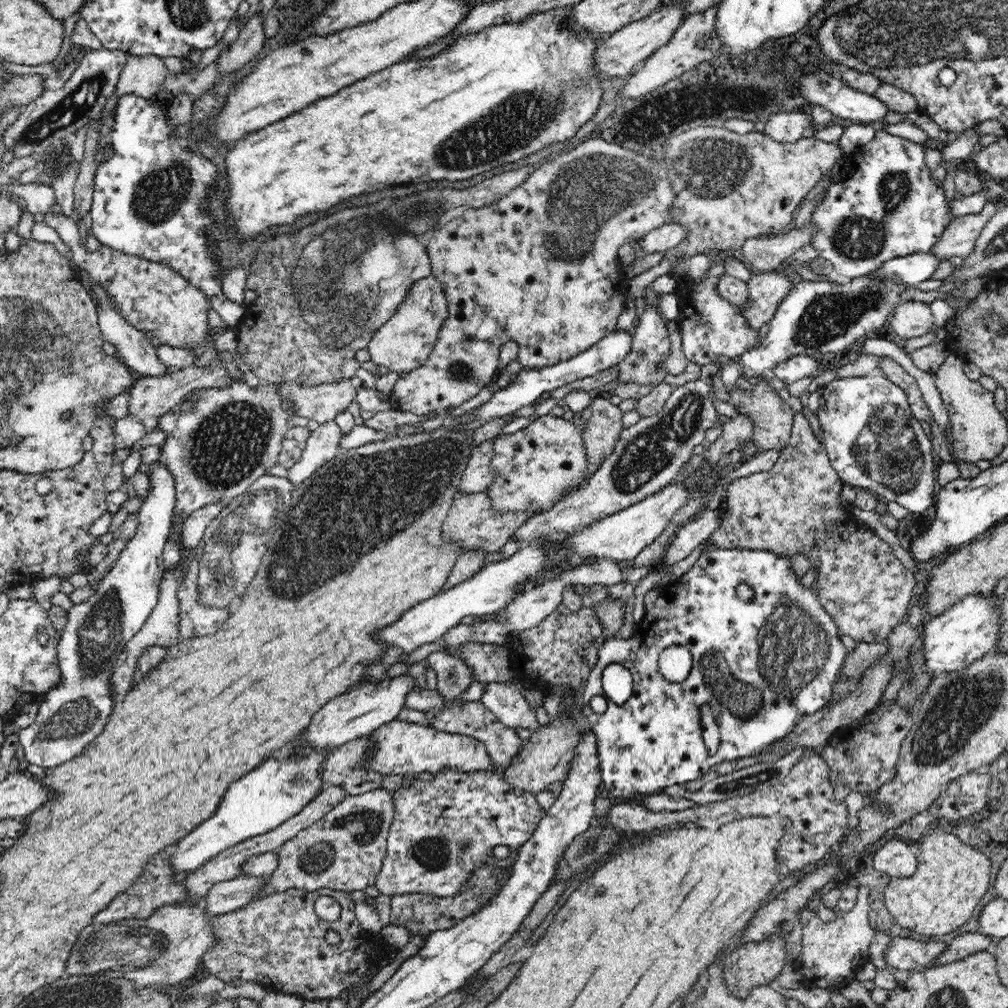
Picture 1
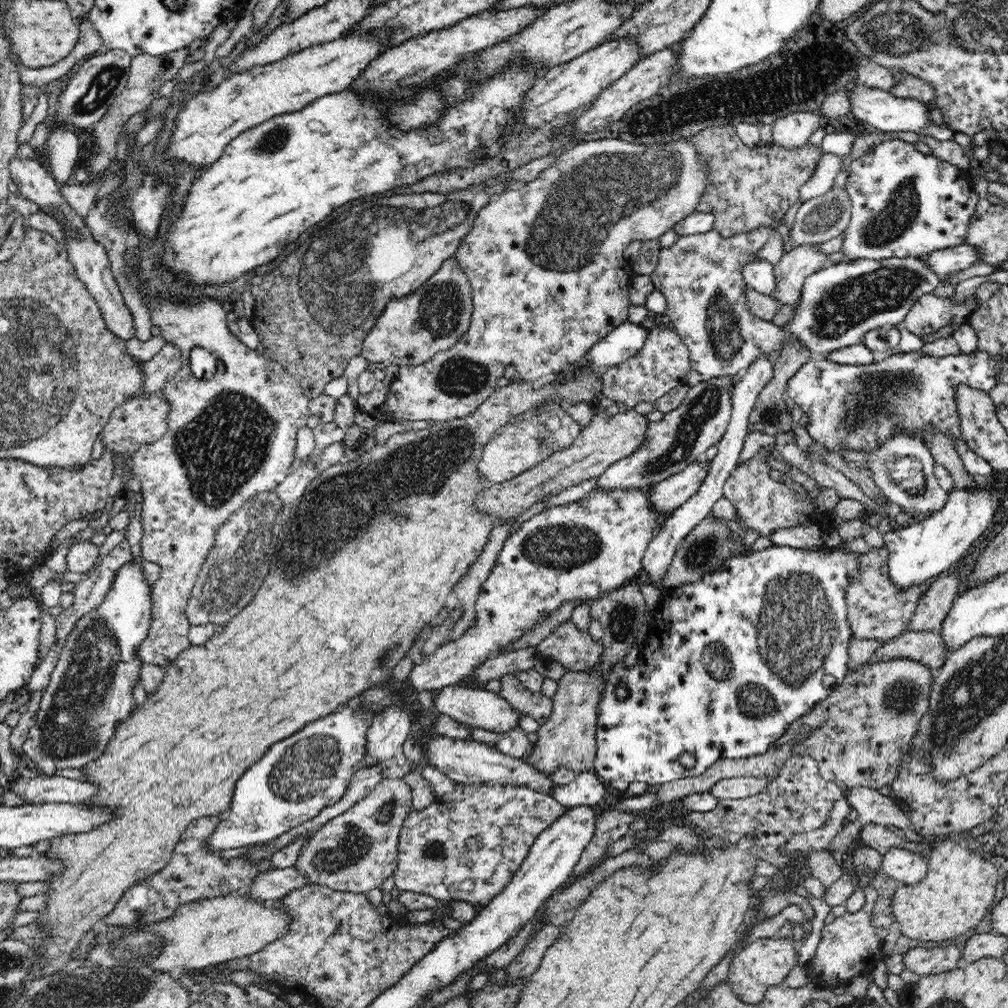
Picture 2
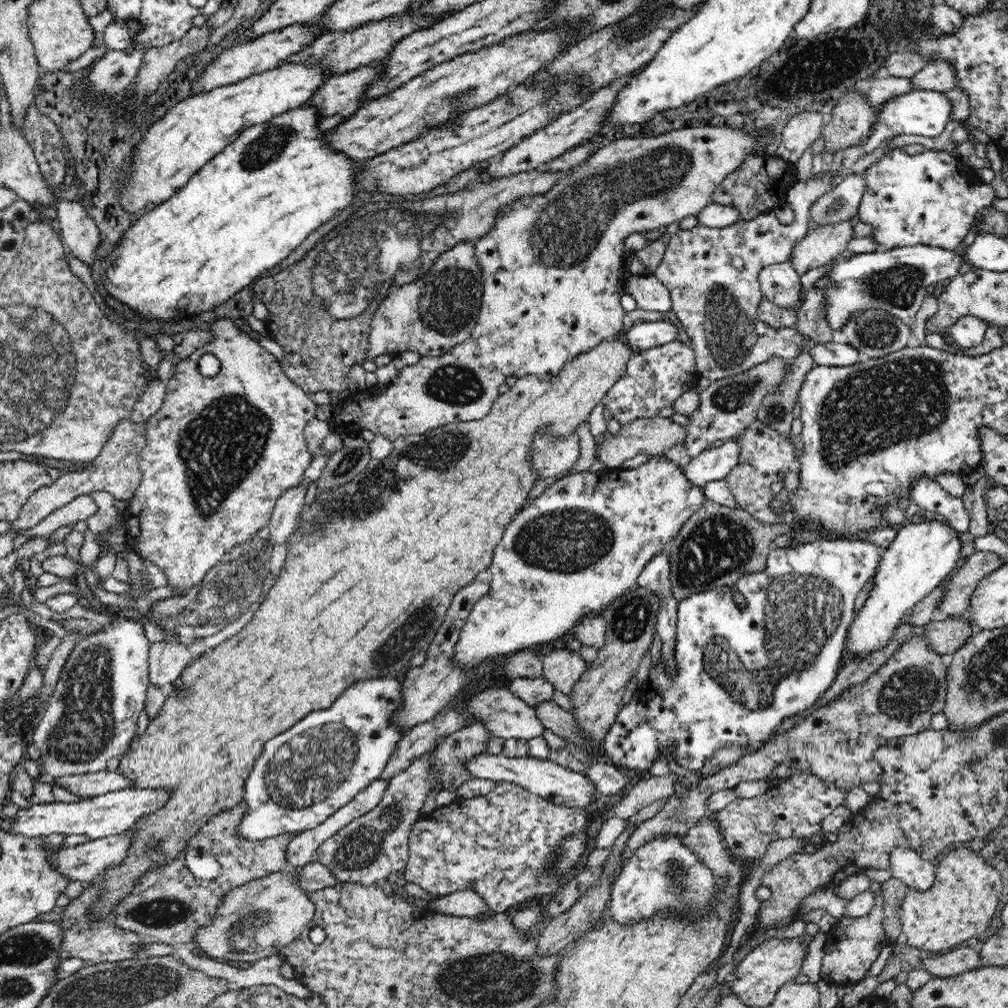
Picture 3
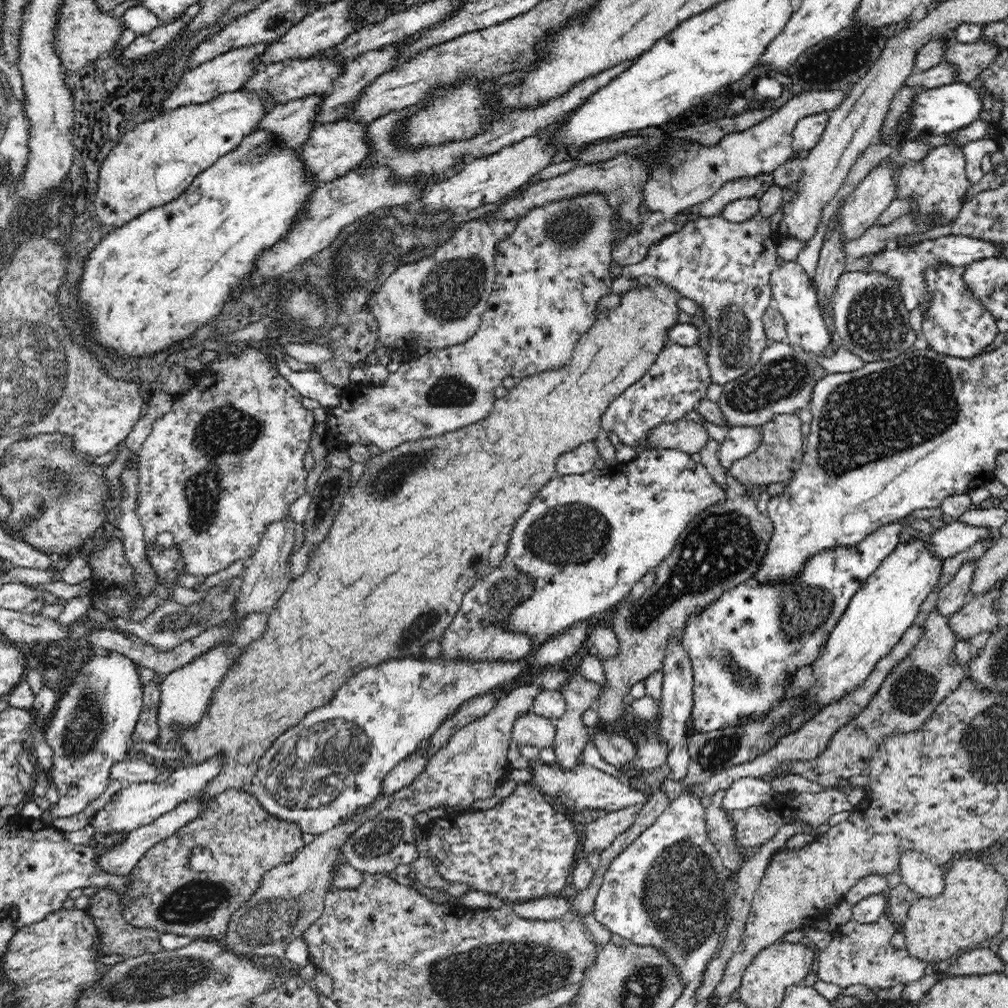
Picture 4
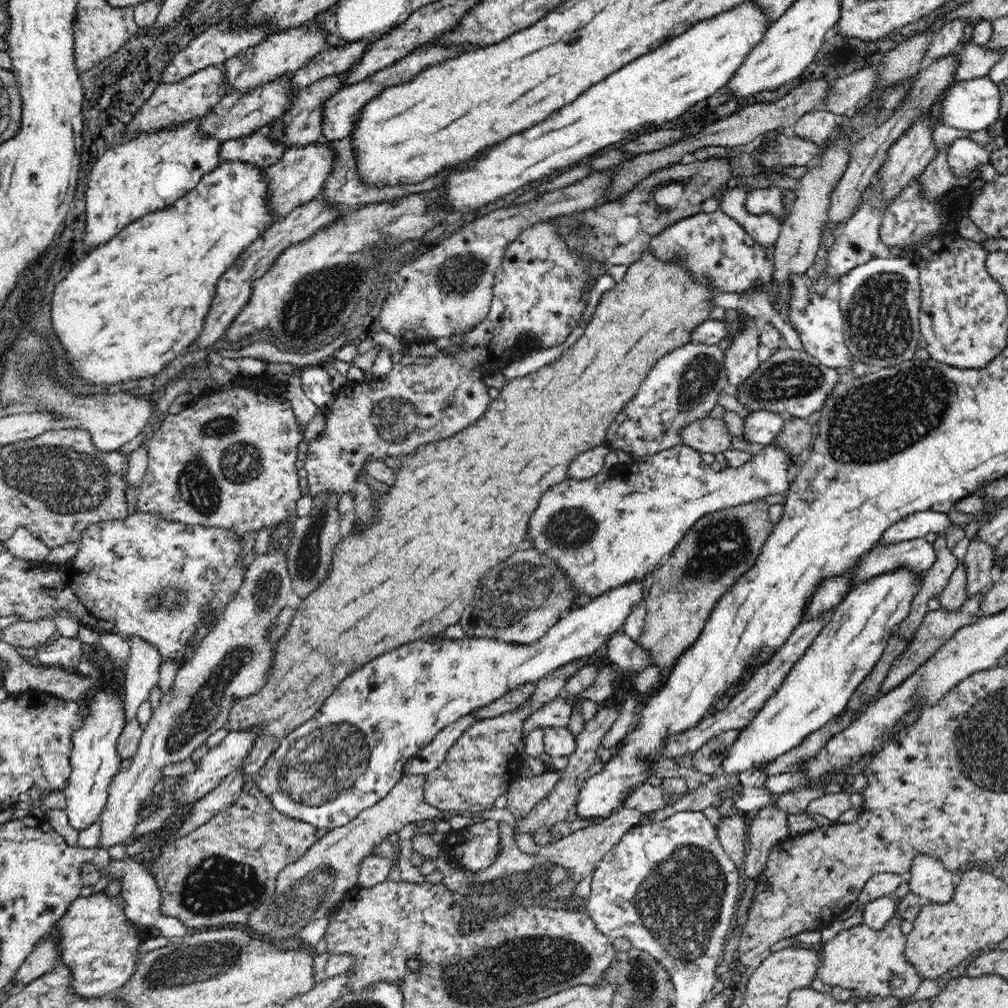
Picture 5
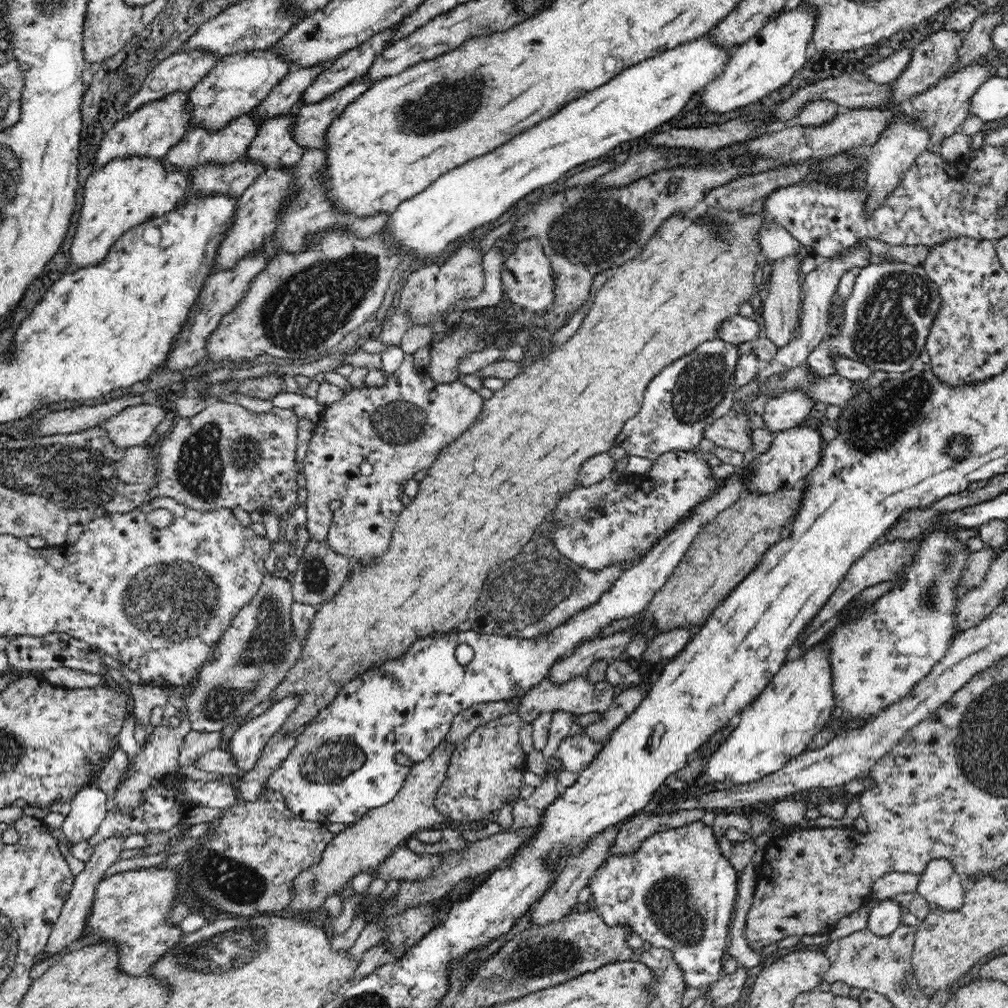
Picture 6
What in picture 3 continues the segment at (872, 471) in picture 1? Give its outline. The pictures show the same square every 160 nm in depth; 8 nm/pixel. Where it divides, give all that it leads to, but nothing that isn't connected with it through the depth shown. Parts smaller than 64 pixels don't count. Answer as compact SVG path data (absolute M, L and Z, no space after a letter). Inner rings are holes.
M928 477L914 480L911 488L911 501L927 510L928 516L942 518L958 533L969 528L970 515L961 498L950 495L938 481Z

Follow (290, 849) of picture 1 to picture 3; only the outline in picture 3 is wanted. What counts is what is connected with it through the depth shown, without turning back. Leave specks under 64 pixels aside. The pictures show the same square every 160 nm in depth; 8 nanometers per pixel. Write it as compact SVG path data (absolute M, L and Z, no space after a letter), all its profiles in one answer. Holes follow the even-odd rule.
M471 720L464 728L458 732L452 733L444 738L444 742L436 746L434 750L428 751L419 759L416 759L404 772L390 779L390 786L382 798L379 806L376 806L372 812L368 812L366 816L356 818L354 822L344 825L334 836L328 838L318 848L315 854L315 860L325 864L335 877L341 882L361 882L368 886L374 882L382 882L390 872L396 872L406 866L410 857L410 831L414 823L422 816L421 807L425 802L429 793L436 794L439 790L447 789L449 792L456 793L459 788L468 780L474 780L474 777L469 771L469 762L476 756L487 753L487 742L494 737L488 730L488 727L483 723L483 720Z

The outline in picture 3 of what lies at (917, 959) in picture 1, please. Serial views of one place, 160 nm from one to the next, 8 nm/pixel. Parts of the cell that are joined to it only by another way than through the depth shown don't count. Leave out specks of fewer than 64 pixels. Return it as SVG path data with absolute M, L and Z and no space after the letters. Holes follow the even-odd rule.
M954 948L953 952L939 958L924 960L924 968L933 978L951 977L964 971L982 967L980 953L972 948Z

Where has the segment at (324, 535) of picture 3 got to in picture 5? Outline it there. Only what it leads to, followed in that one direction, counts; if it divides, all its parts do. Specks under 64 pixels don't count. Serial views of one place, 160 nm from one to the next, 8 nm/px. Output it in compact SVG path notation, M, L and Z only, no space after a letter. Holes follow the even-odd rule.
M644 248L642 255L636 262L627 266L626 274L622 276L620 282L615 282L610 290L603 292L600 296L596 312L584 334L578 338L578 341L564 351L558 360L550 362L543 366L537 372L532 372L527 376L516 378L506 382L499 392L499 396L488 404L488 410L484 416L476 422L467 426L463 431L458 432L455 436L432 442L424 447L417 448L413 455L402 456L403 463L400 469L395 471L395 483L388 495L378 495L375 500L379 504L379 519L362 532L351 532L349 535L342 536L342 540L335 548L328 578L322 586L314 589L296 610L288 632L275 644L275 655L270 676L266 684L255 694L249 697L236 699L232 703L232 708L227 718L226 728L231 731L246 730L257 726L260 736L256 737L253 749L246 757L241 766L244 775L256 775L256 773L266 764L268 757L278 748L280 741L295 728L310 720L324 704L324 701L334 692L334 689L353 672L356 672L367 662L374 660L377 656L386 654L395 648L400 648L402 642L412 642L412 640L433 639L432 634L444 632L446 626L454 626L458 623L463 615L464 609L471 603L476 589L480 585L482 578L486 575L484 572L489 571L493 566L506 560L511 554L518 551L518 544L526 542L529 536L529 520L540 496L552 486L558 484L560 480L568 478L568 466L570 462L580 456L586 450L594 450L598 446L607 443L606 435L608 427L616 420L620 411L636 396L640 385L643 384L650 370L656 366L656 362L666 356L676 348L682 348L686 344L692 343L692 334L696 332L696 326L709 319L711 312L716 308L716 296L720 296L719 290L715 288L713 282L700 282L693 277L693 274L683 266L683 258L657 258L651 251L651 248Z

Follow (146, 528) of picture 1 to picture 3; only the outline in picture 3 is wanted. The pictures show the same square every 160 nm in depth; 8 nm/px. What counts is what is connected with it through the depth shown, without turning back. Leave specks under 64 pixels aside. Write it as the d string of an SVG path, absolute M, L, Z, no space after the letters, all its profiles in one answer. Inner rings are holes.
M137 617L132 619L118 618L117 622L113 625L103 626L103 630L105 631L100 631L89 637L83 637L80 643L75 644L73 651L65 662L64 668L61 670L56 688L52 690L48 702L43 706L38 722L36 722L34 729L28 735L28 739L42 752L39 758L43 766L42 770L54 778L70 778L72 776L101 771L106 768L108 760L112 760L115 756L126 754L127 746L135 738L136 730L138 730L136 723L138 722L140 712L145 708L144 704L147 697L147 688L149 687L149 650L151 644L144 635L143 623Z

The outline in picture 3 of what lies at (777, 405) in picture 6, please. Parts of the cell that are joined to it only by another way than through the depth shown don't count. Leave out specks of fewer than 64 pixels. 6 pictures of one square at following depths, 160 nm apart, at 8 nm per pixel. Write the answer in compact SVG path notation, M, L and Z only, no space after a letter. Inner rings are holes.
M730 438L719 448L707 449L684 467L686 478L696 486L710 480L722 480L739 463L741 438Z

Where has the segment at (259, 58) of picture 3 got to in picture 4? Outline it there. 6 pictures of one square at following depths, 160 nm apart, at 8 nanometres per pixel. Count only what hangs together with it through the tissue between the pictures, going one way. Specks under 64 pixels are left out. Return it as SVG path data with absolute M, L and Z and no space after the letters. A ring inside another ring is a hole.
M268 43L248 45L244 48L235 48L216 56L212 60L199 64L196 68L186 71L180 78L180 82L170 90L166 96L159 114L164 114L176 108L190 106L190 104L210 104L217 96L230 91L238 91L238 88L248 82L248 78L257 70L252 67L252 60L260 56L268 48Z

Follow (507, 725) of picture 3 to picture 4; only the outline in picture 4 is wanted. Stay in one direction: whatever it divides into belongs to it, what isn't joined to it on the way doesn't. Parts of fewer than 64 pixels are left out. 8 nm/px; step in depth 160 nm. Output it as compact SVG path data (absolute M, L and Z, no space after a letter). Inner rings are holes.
M530 712L513 724L513 739L519 747L553 748L556 727L554 721Z

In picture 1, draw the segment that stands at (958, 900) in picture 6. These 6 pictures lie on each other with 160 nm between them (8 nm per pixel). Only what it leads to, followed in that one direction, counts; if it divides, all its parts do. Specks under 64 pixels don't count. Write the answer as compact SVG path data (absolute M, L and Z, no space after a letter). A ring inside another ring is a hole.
M889 840L874 854L873 869L892 878L911 877L918 870L917 851L904 840Z

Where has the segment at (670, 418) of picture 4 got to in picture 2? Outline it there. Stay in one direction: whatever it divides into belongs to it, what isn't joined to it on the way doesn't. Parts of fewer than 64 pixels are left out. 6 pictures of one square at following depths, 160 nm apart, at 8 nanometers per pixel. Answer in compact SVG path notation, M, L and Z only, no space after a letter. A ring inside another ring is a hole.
M651 329L646 344L632 359L605 370L602 396L610 398L624 411L634 409L640 402L654 403L676 387L686 385L691 364L690 351L674 330Z

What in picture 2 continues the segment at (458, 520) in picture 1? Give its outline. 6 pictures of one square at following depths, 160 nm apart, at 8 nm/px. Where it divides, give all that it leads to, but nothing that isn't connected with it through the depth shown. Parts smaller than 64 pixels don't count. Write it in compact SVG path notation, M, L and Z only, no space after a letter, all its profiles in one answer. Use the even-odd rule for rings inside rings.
M596 409L591 423L581 430L580 436L570 448L564 448L562 452L551 454L546 460L510 480L490 484L476 497L475 506L495 516L497 522L500 520L506 522L508 518L516 518L518 514L522 514L524 510L540 502L544 496L556 494L568 486L600 476L617 460L622 460L640 448L644 448L648 442L650 423L651 421L646 416L634 409L620 410L613 417L606 417L602 410Z

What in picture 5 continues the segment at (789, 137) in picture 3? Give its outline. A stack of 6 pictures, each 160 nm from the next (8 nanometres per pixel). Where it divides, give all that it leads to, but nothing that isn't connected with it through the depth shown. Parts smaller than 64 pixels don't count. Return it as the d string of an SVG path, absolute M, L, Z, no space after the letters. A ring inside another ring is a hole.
M822 108L802 115L790 130L804 140L822 144L826 138L831 138L836 126L844 119L845 115Z

